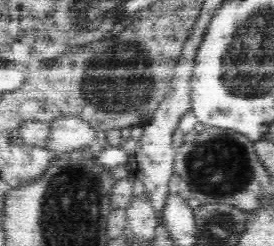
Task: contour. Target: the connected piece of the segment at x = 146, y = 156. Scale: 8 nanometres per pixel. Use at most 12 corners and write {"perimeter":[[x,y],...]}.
{"perimeter":[[177,64],[167,96],[128,165],[158,217],[177,155],[172,135],[190,109],[194,65]]}

